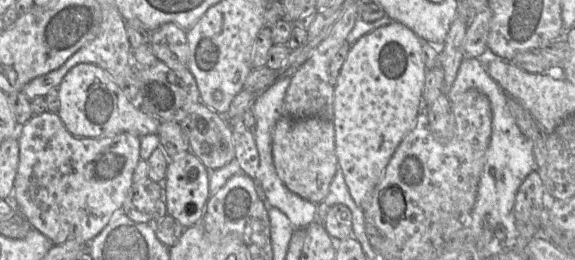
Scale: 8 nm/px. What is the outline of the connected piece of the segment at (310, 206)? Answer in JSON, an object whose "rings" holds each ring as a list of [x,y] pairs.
{"rings":[[[257,118],[254,132],[255,142],[259,154],[259,167],[256,172],[255,186],[259,183],[265,193],[270,207],[284,213],[291,224],[296,228],[306,229],[317,221],[317,206],[295,193],[291,192],[277,175],[272,156],[272,136],[270,142],[258,142]]]}

